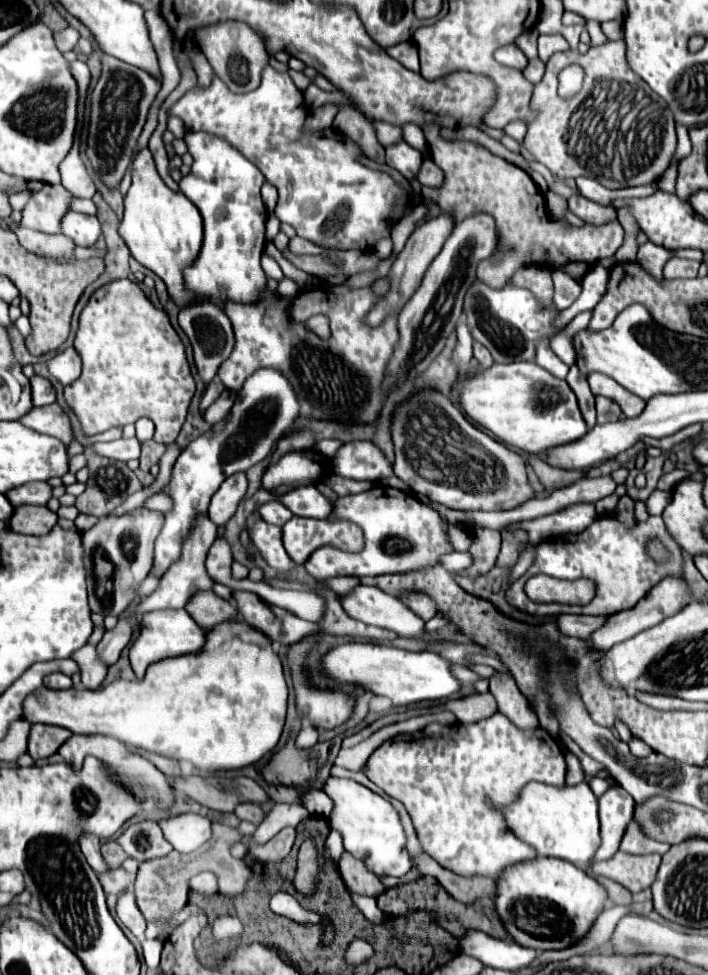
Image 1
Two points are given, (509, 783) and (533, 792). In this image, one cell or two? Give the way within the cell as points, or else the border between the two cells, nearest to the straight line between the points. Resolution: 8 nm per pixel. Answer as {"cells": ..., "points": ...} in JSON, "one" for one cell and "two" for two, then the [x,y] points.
{"cells":"two","points":[[506,824],[500,809],[513,803],[518,798],[518,793],[522,790],[522,787],[525,787],[529,782],[542,782],[558,787],[565,786]]}

